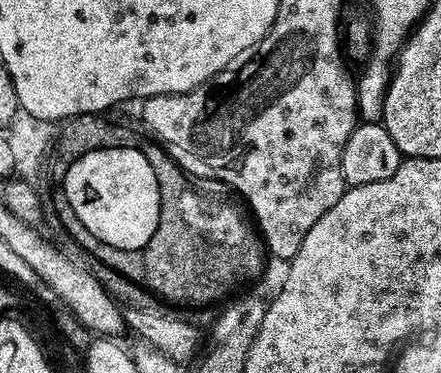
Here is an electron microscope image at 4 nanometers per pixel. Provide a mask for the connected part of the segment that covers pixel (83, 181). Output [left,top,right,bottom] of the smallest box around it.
[62,147,160,251]

